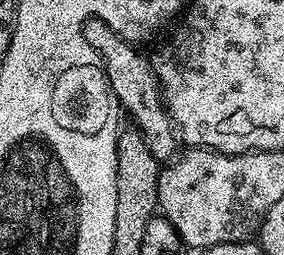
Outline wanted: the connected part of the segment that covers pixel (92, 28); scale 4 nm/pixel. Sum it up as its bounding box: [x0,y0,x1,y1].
[84,17,178,163]

